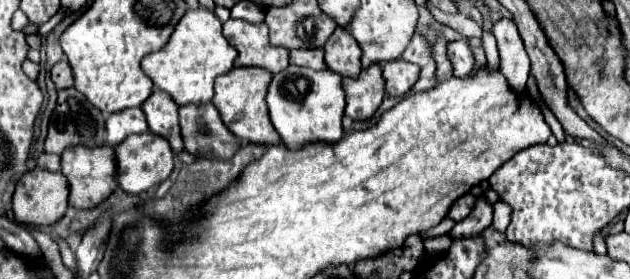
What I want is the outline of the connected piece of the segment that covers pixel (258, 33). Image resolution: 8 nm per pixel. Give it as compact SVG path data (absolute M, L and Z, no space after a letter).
M230 18L224 24L224 38L238 50L234 66L260 66L272 74L288 66L288 50L270 46L264 22L250 24Z

